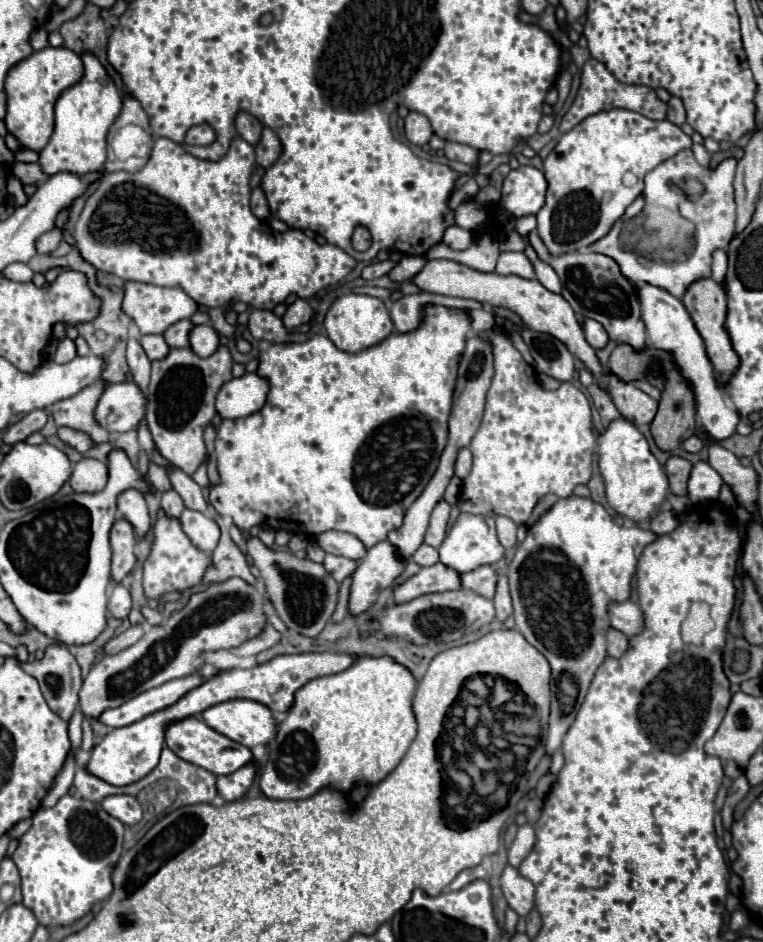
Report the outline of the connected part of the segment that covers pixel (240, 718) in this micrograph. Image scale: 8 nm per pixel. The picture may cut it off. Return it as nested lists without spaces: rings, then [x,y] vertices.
[[[228,700],[202,712],[202,720],[230,740],[254,748],[276,736],[272,710],[254,700]]]

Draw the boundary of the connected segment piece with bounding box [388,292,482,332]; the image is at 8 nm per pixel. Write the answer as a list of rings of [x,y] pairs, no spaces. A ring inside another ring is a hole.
[[[428,292],[420,294],[406,294],[398,300],[392,300],[388,304],[392,322],[398,332],[410,332],[420,324],[420,308],[422,304],[428,302],[438,302],[438,304],[452,304],[454,308],[482,308],[480,302],[476,300],[464,300],[464,298],[448,298],[448,296],[436,296]]]

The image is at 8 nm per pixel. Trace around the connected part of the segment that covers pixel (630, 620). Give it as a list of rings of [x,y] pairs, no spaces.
[[[626,600],[626,602],[612,602],[608,608],[610,624],[624,632],[628,638],[638,634],[642,630],[642,610],[638,604]]]

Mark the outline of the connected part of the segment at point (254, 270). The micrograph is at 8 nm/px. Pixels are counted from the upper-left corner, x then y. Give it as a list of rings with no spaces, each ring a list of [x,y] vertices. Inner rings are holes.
[[[236,136],[228,148],[228,152],[212,162],[212,160],[200,160],[192,154],[188,154],[180,144],[174,144],[172,140],[168,138],[158,138],[154,142],[154,148],[152,148],[152,156],[148,160],[148,164],[130,174],[130,172],[110,172],[110,174],[104,174],[98,188],[94,190],[94,194],[86,200],[84,204],[84,214],[80,214],[78,222],[76,222],[76,228],[74,228],[74,238],[76,238],[76,246],[78,250],[82,252],[82,256],[98,270],[102,272],[110,272],[110,274],[116,274],[120,276],[122,280],[134,280],[134,282],[148,282],[148,284],[156,284],[156,286],[180,286],[184,288],[184,292],[194,298],[200,306],[208,306],[208,308],[216,308],[216,306],[226,306],[230,304],[232,300],[242,300],[246,302],[248,306],[252,308],[262,308],[262,310],[272,310],[276,304],[284,302],[290,294],[296,294],[298,298],[312,298],[318,290],[322,290],[324,286],[330,286],[330,284],[338,284],[338,282],[344,279],[346,274],[352,272],[352,268],[356,266],[356,260],[346,254],[342,248],[334,246],[334,244],[318,244],[316,240],[308,238],[302,230],[296,230],[296,228],[290,228],[286,232],[276,232],[272,230],[266,222],[258,220],[252,212],[250,212],[250,174],[252,174],[252,168],[254,168],[254,146],[248,144],[244,138]]]

